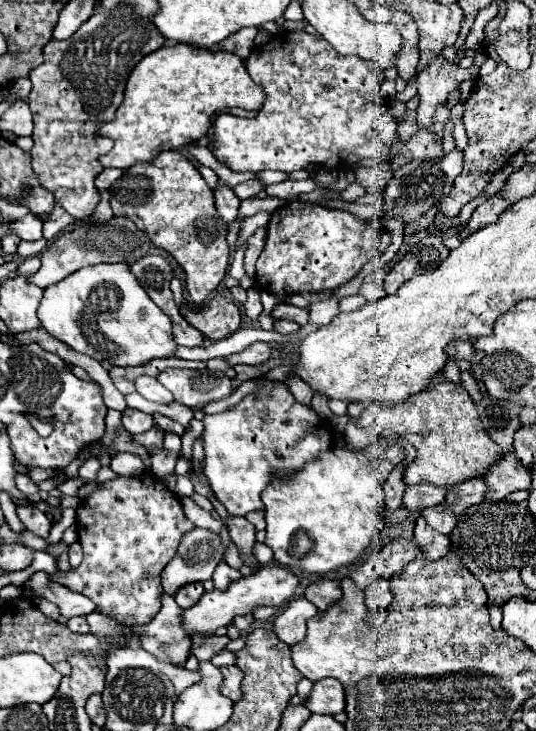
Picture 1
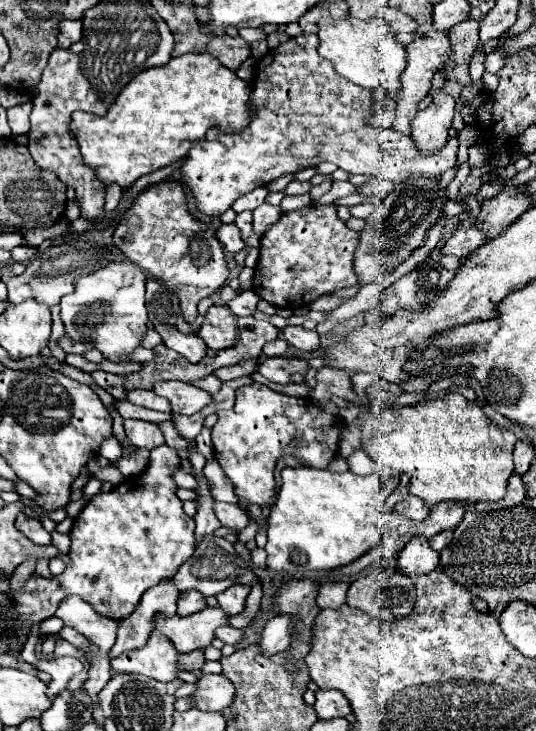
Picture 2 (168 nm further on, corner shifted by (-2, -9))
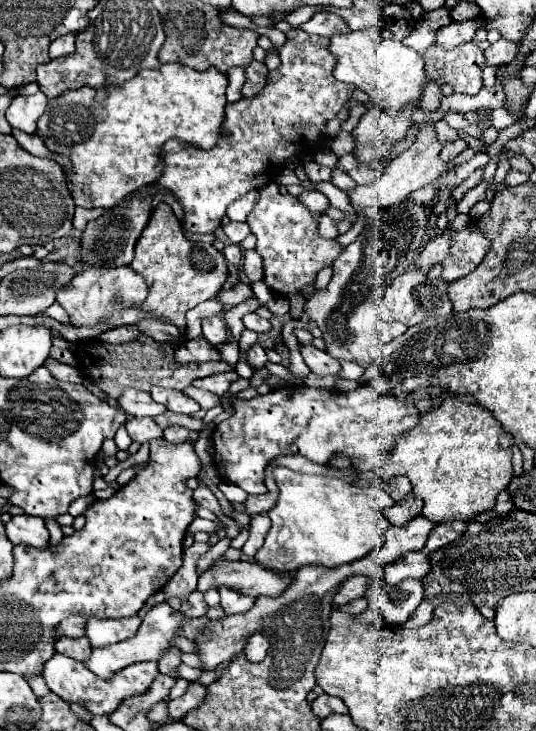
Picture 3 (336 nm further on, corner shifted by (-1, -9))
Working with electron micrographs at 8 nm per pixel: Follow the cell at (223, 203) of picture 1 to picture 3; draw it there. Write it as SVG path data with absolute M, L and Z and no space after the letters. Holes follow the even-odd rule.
M227 245L227 247L223 249L223 255L225 255L225 259L227 259L229 263L233 263L233 265L239 265L239 263L241 263L241 257L243 257L239 245Z

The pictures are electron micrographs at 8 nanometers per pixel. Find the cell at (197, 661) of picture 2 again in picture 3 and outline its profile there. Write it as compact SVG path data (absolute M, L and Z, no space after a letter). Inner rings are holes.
M177 647L167 649L167 655L163 655L163 659L159 659L159 671L169 677L175 677L175 671L179 665L181 665L181 651Z

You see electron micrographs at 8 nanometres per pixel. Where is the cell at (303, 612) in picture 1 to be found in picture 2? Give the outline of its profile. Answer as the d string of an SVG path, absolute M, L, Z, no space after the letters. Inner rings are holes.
M278 615L278 617L272 617L264 631L262 631L262 639L260 639L260 651L262 655L276 655L284 649L290 647L292 643L292 633L290 633L290 627L292 627L292 619L288 615Z

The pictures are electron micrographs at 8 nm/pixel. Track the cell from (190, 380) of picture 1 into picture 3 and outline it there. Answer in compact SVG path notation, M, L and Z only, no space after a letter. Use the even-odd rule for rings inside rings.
M153 387L153 389L151 389L151 397L153 397L157 403L163 403L169 411L183 413L183 415L195 415L195 413L201 409L195 399L187 397L185 393L177 391L177 389Z

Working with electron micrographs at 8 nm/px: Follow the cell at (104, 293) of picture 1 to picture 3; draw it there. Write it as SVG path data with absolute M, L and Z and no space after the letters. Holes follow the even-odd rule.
M125 265L125 267L91 267L83 273L75 275L69 285L59 289L57 303L71 317L71 325L95 327L95 325L103 325L103 319L107 315L115 315L125 309L141 305L147 295L149 295L149 287L147 287L145 279L139 273L131 271L129 265Z

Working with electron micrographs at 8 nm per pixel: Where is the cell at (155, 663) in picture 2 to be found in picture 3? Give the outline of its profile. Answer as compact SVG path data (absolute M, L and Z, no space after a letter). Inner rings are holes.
M55 653L45 663L45 669L43 669L43 677L45 677L45 681L53 693L57 693L67 703L83 701L87 705L87 709L91 713L97 713L97 715L111 713L127 695L139 695L141 691L147 691L147 687L155 679L155 675L159 675L157 663L155 661L141 661L141 663L133 663L131 667L125 667L123 671L117 671L109 679L99 679L81 661L71 659L67 655L61 655L61 653Z

